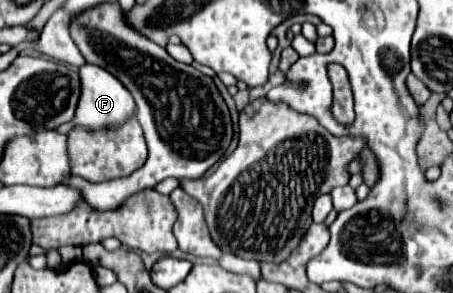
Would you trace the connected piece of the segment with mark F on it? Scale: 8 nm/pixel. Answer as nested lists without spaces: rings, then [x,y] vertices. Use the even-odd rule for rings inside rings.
[[[83,64],[79,68],[79,78],[81,78],[81,98],[79,98],[77,114],[69,124],[59,126],[61,134],[67,134],[75,124],[81,124],[87,128],[113,128],[123,124],[129,116],[135,114],[135,102],[129,90],[111,72],[93,64]]]

